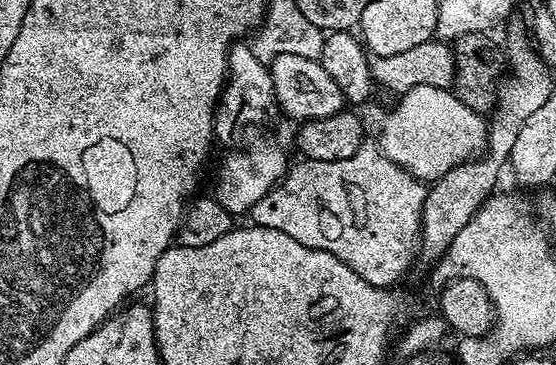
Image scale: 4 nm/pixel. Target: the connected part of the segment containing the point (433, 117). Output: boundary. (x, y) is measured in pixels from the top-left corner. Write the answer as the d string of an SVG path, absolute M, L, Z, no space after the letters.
M415 86L413 90L405 92L395 108L386 116L378 147L387 160L396 164L400 169L405 168L419 180L434 182L449 170L461 163L468 163L474 156L484 153L488 140L488 125L486 119L471 107L465 106L450 89L433 86Z

